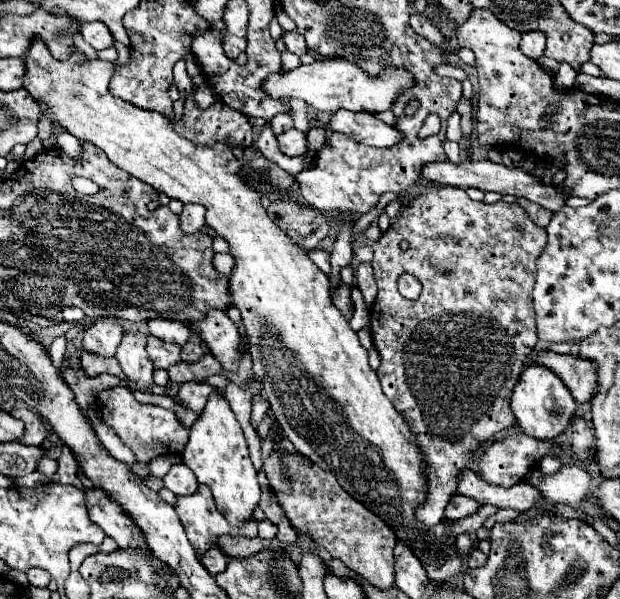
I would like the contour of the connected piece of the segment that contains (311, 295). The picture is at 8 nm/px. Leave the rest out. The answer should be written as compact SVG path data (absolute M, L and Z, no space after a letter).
M39 38L31 40L23 60L27 68L23 76L23 88L35 96L49 118L55 120L63 130L71 132L83 142L93 142L109 156L113 164L141 182L147 182L157 192L165 192L169 198L177 198L183 204L201 204L207 208L207 226L211 226L229 242L231 254L235 256L235 270L231 274L229 290L233 304L239 308L243 318L245 336L249 342L247 352L253 360L253 374L257 380L261 380L263 396L269 400L283 434L313 464L333 472L341 488L345 488L355 500L365 504L373 514L395 528L397 540L413 548L431 580L453 580L453 576L461 572L461 556L455 548L455 540L449 538L447 528L439 524L429 528L429 534L419 534L423 528L415 524L415 508L425 498L425 478L421 474L423 456L419 456L419 448L415 446L407 422L383 394L379 378L369 366L369 354L359 344L357 332L331 302L329 278L313 264L307 252L303 252L281 232L275 222L271 222L261 206L261 196L237 178L241 162L233 156L233 146L229 142L253 142L253 130L245 114L229 108L219 100L207 110L199 110L193 104L193 98L187 98L183 118L173 124L157 112L135 108L133 104L111 96L109 80L115 70L113 62L99 58L91 60L77 48L67 60L55 60L47 44L43 44Z

